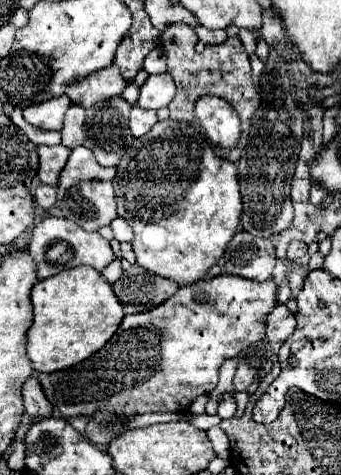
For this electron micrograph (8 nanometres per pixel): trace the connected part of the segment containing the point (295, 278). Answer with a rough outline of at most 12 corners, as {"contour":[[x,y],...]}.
{"contour":[[292,267],[288,271],[292,299],[298,297],[304,279],[310,271],[308,267]]}

